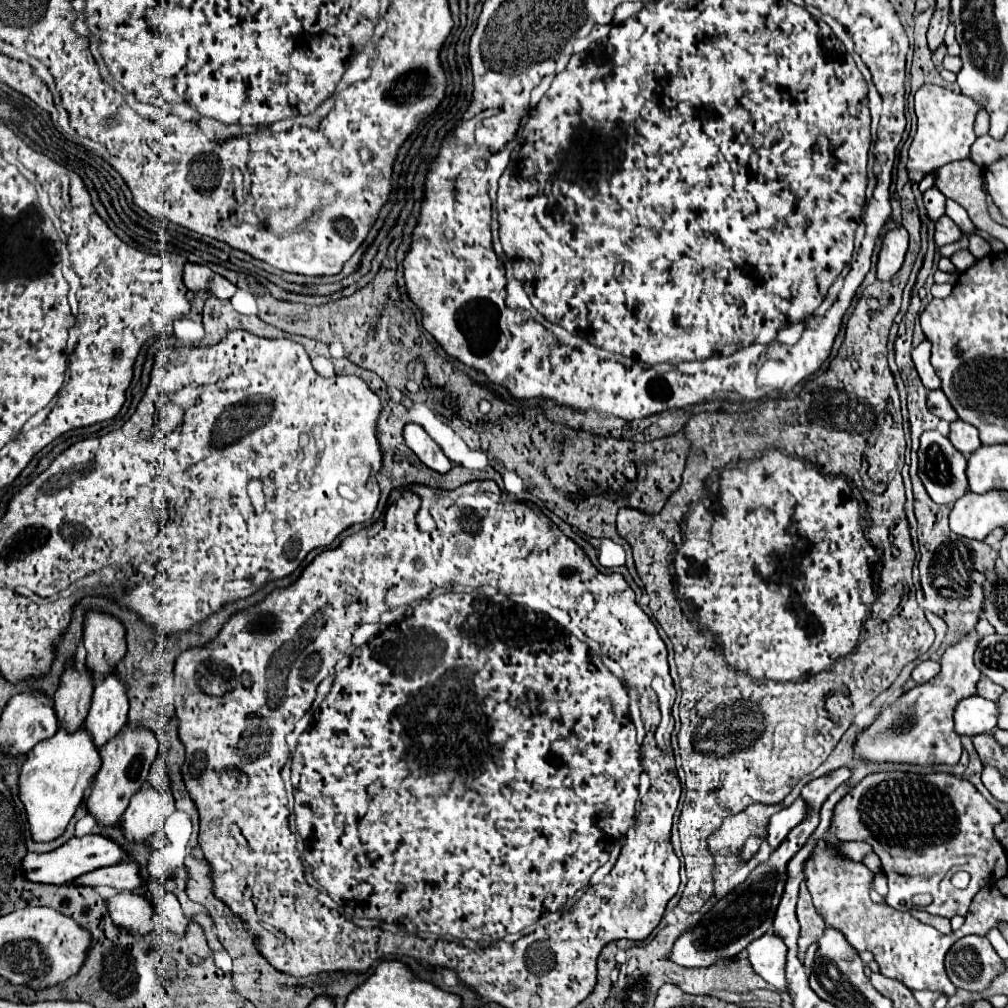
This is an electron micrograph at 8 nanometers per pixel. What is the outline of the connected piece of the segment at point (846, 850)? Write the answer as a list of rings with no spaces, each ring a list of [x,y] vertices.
[[[851,841],[851,843],[847,843],[847,845],[841,843],[839,849],[841,849],[841,853],[843,853],[845,857],[849,857],[849,859],[853,859],[853,861],[861,861],[867,853],[873,851],[871,845],[867,845],[867,843],[857,843],[857,841]]]

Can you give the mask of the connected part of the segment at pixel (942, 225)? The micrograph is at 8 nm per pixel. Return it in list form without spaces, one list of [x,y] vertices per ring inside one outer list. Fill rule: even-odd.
[[[947,215],[939,217],[939,221],[937,221],[937,229],[935,229],[935,243],[937,243],[937,247],[957,241],[961,235],[963,235],[961,229],[959,229]]]

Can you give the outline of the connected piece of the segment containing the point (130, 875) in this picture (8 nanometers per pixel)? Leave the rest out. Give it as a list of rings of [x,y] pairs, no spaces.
[[[127,861],[127,863],[119,863],[113,867],[101,867],[91,873],[85,873],[79,879],[75,879],[75,883],[91,885],[91,887],[107,885],[117,891],[133,891],[133,889],[145,885],[145,879],[139,873],[139,863]]]

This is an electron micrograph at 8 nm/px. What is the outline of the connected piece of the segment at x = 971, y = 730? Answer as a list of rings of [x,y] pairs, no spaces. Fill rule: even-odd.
[[[979,695],[963,699],[955,707],[955,731],[959,735],[981,735],[997,727],[999,705]]]

